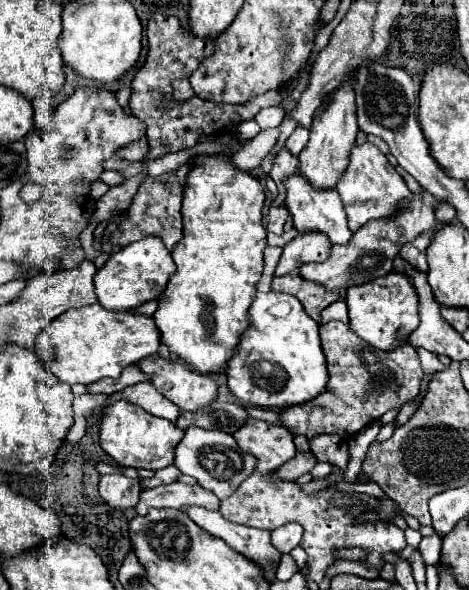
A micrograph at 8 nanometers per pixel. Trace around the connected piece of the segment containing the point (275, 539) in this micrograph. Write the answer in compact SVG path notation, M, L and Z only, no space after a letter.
M298 523L278 527L272 531L272 545L280 553L290 553L294 547L298 547L298 533L302 533L302 527Z

